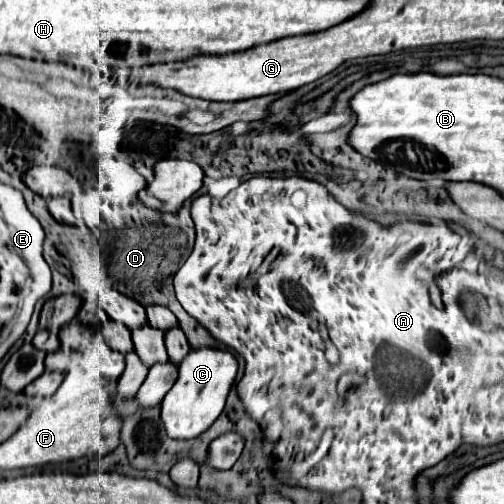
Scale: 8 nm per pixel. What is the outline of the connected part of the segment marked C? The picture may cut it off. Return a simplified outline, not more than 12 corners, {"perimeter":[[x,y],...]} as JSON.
{"perimeter":[[191,350],[161,402],[171,438],[197,438],[237,376],[227,350]]}

